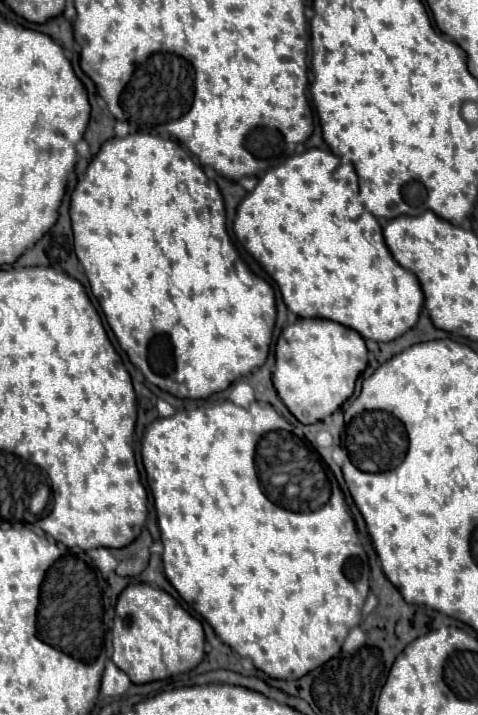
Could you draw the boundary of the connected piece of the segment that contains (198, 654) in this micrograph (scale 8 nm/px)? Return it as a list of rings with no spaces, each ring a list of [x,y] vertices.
[[[130,583],[120,593],[112,637],[112,661],[132,683],[150,683],[190,671],[204,657],[202,623],[164,589],[146,583]]]

